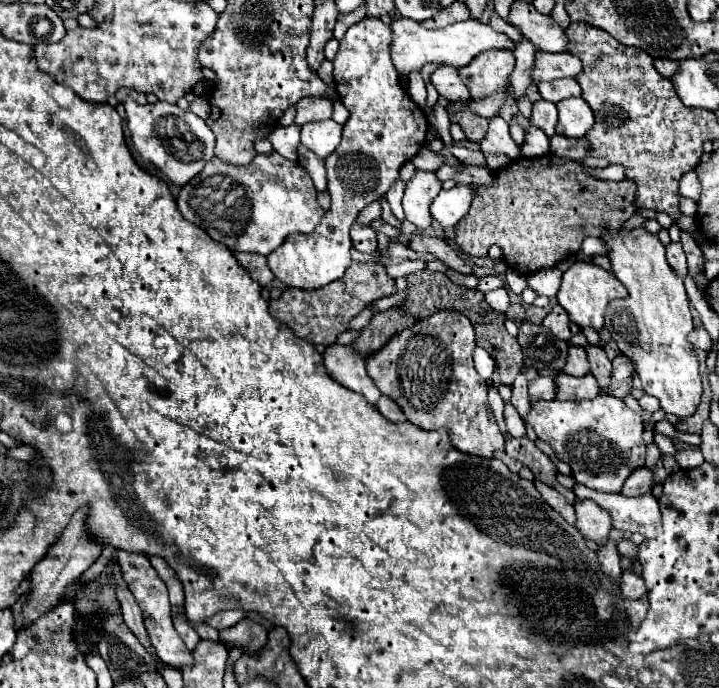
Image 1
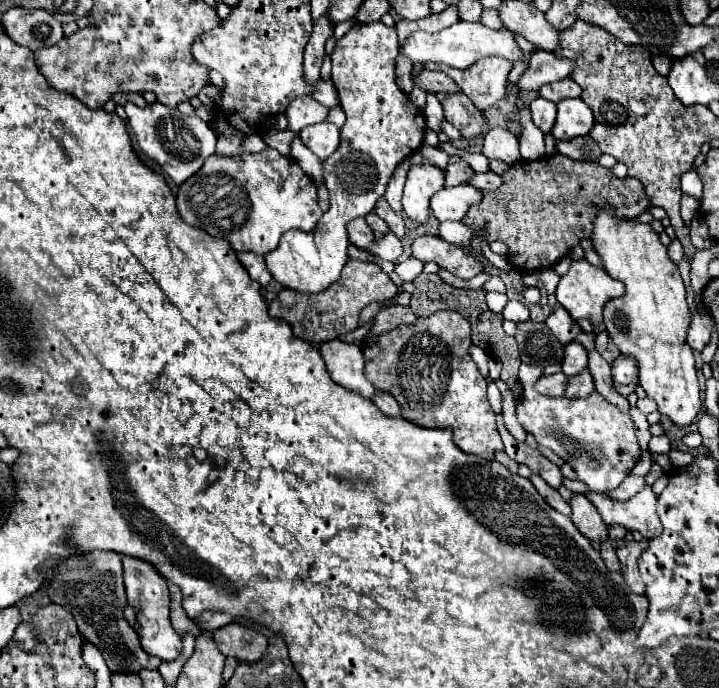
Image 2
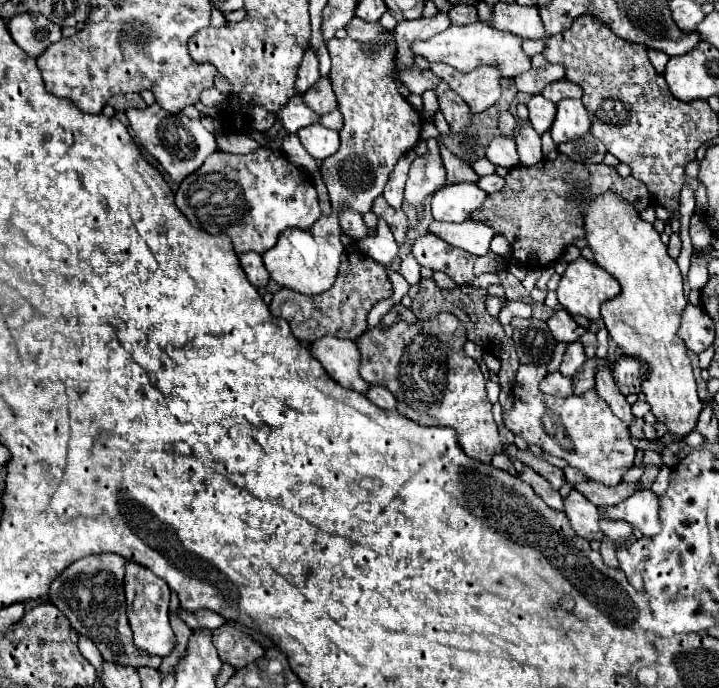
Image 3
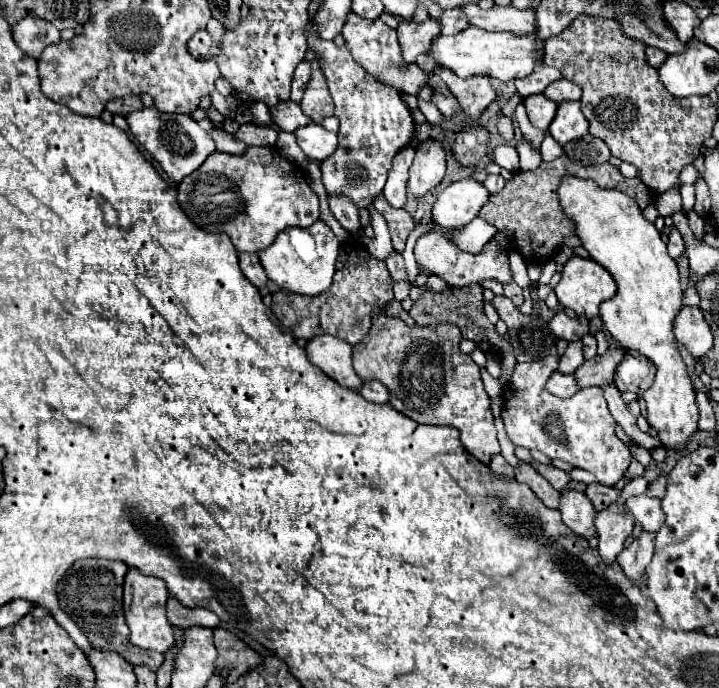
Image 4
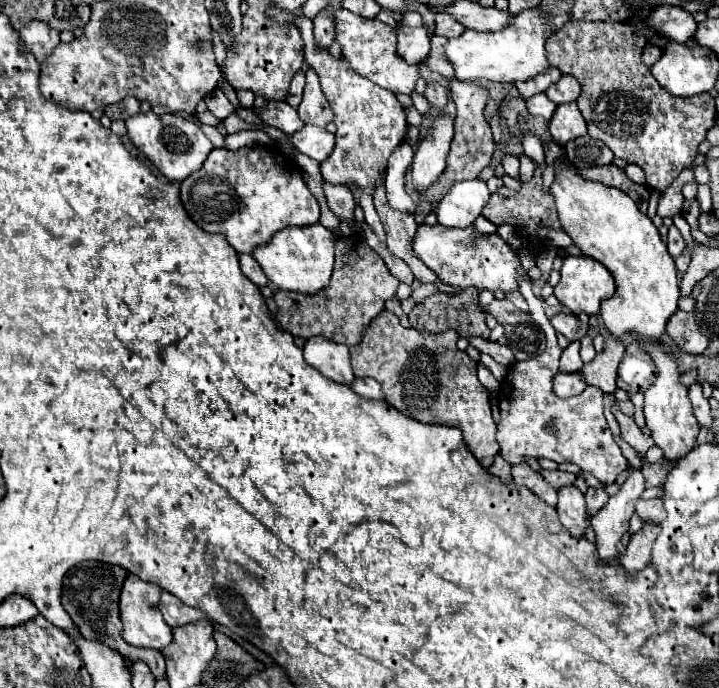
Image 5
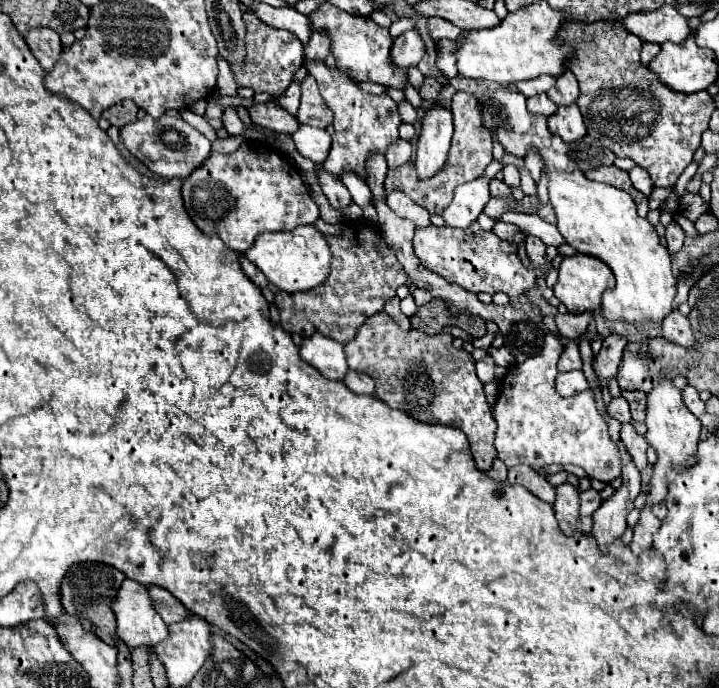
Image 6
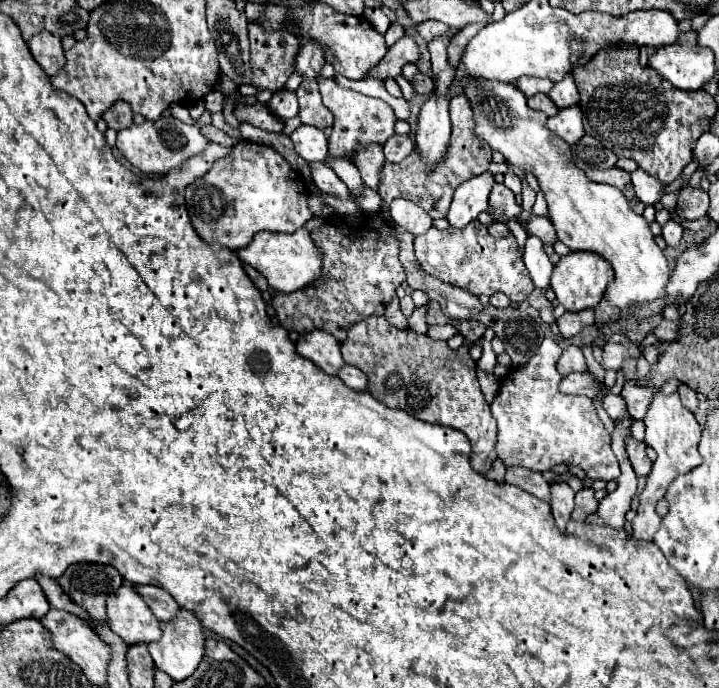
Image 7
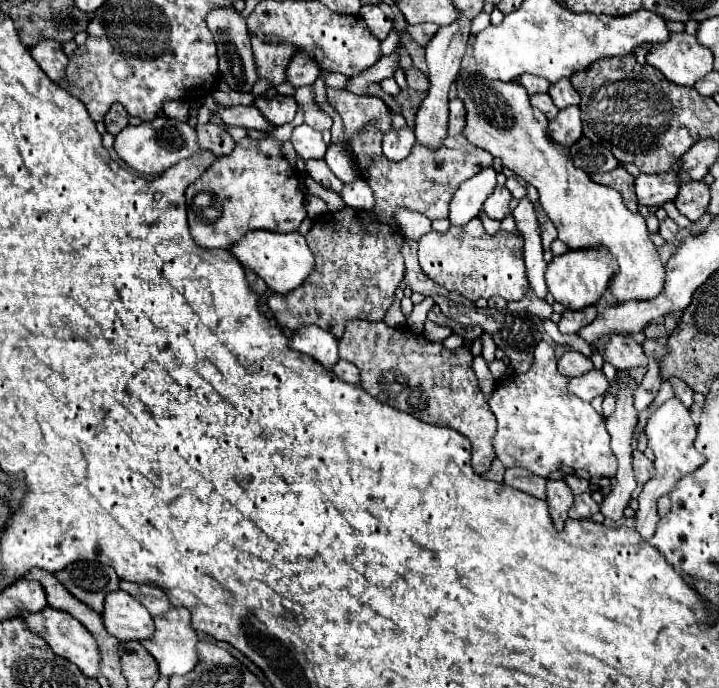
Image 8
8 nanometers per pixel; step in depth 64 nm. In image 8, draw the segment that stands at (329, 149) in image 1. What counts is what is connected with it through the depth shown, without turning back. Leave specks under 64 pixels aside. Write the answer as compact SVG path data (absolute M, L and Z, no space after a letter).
M300 124L294 128L292 138L290 138L294 150L304 158L324 158L326 154L326 144L322 140L320 132L314 132L314 128L310 128L308 124Z

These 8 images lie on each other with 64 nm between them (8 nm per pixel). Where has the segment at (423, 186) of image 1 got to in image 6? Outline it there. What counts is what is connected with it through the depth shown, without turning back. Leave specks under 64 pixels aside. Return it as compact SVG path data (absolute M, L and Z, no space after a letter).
M434 104L426 110L422 118L422 130L418 136L416 148L416 170L420 178L428 178L436 174L448 156L452 138L452 112L442 106Z

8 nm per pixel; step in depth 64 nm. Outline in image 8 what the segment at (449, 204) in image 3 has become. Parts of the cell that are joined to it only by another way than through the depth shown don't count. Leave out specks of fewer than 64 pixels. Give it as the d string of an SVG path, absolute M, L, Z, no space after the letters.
M486 168L462 182L450 202L450 222L454 226L468 224L474 216L478 216L484 200L496 188L496 172L494 168Z

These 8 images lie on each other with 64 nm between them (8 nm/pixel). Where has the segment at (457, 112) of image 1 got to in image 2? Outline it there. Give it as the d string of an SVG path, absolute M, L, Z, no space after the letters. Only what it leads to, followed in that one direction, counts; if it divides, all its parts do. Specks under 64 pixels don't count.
M462 92L450 94L448 98L444 98L442 108L444 108L444 118L448 122L452 122L454 128L458 128L464 138L474 138L482 132L484 118L474 108L474 104L470 102L470 98L466 94L462 94Z

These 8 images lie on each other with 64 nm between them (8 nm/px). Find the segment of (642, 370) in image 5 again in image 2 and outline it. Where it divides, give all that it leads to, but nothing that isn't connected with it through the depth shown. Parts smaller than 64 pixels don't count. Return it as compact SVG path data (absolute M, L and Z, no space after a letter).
M618 356L614 362L614 382L622 396L628 396L638 386L638 364L634 358Z

